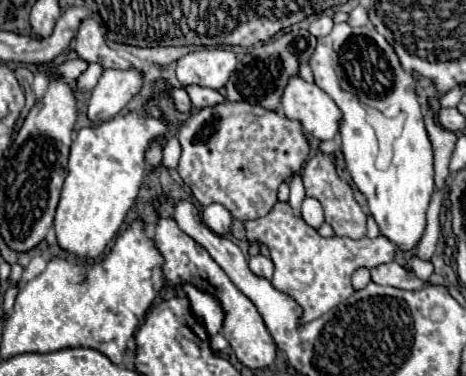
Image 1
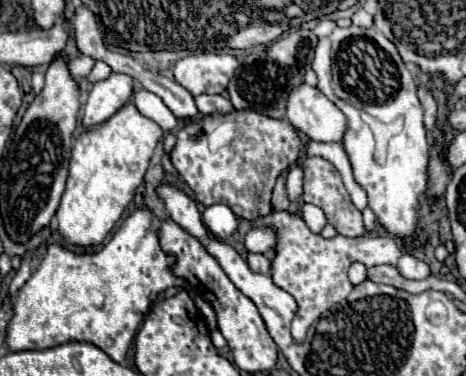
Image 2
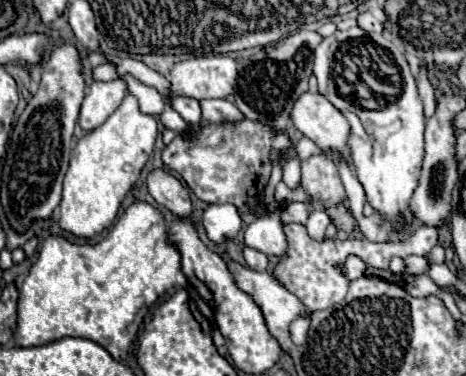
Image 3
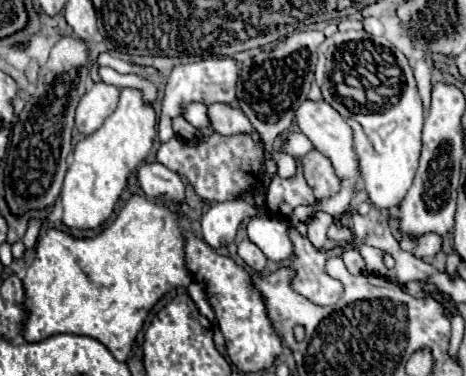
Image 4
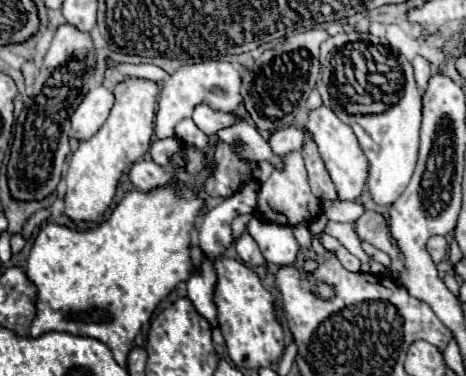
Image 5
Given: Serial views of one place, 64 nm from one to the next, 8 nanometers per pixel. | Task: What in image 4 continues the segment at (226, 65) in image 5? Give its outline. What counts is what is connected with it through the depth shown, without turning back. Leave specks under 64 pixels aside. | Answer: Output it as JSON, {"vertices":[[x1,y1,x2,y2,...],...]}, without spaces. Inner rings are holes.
{"vertices":[[206,58,206,60,176,66,166,80,166,90,162,98,162,114,158,122,160,142,168,142,174,136,172,120,184,112,186,104,190,102,202,102,202,104,236,102,236,82,238,82,238,66,232,58]]}

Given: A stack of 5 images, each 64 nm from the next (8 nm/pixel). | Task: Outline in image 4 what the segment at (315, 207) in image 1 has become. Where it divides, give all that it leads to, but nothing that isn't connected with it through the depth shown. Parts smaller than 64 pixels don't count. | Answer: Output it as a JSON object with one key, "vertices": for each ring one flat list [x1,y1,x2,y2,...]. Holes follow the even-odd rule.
{"vertices":[[316,212,308,218,308,240,312,242,314,248,322,250,326,246,326,230,332,224,332,216,326,212]]}

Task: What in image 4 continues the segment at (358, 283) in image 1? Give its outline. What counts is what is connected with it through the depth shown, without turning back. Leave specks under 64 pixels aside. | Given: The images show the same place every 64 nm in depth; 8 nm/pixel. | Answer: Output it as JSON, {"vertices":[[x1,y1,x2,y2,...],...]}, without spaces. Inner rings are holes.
{"vertices":[[346,248,342,252,342,260,344,260,344,264,346,264,350,274,362,274,364,272,364,260,362,260,362,256,358,252]]}

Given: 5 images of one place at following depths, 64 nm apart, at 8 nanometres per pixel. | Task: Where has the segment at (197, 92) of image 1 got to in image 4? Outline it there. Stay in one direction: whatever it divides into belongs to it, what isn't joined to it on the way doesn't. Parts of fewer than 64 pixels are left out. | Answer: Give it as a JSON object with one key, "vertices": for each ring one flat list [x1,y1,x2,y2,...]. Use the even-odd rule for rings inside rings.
{"vertices":[[212,104,212,106,208,106,208,114,212,120,214,132,218,132,220,136,248,134,254,142,262,144,262,136,250,124,250,120,244,116,244,112,240,112,240,108,226,106,226,104]]}

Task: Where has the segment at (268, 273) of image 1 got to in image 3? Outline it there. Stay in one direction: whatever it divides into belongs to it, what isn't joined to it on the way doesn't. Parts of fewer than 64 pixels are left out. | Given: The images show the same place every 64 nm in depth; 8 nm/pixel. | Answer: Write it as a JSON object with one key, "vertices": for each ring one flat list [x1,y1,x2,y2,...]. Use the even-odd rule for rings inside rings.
{"vertices":[[248,246,242,248,242,254,244,254,246,264,248,264,252,270,264,272,264,270,268,268,268,258,266,258,266,254,262,254,262,252,254,250,254,248,248,248]]}

